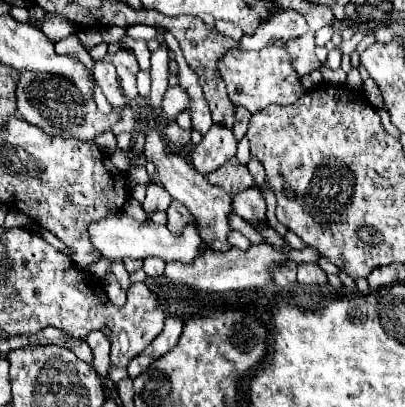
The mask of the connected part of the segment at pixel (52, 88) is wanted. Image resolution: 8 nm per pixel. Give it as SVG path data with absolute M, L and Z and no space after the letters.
M26 70L18 76L16 86L16 100L18 100L18 116L38 128L42 128L50 136L60 138L76 138L82 142L94 142L96 136L110 130L116 122L120 122L120 108L112 108L110 114L102 114L96 108L96 102L84 102L78 88L64 76L58 74L40 74L38 80L32 78Z

